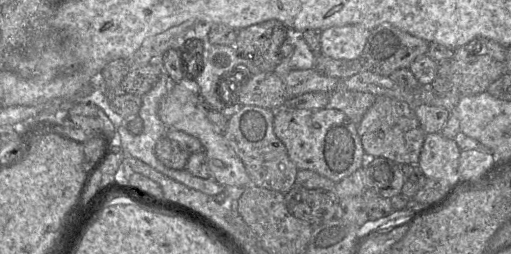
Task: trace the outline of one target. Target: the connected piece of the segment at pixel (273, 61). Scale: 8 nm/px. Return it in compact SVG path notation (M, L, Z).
M267 20L237 30L235 47L262 72L274 72L281 63L280 48L288 28L278 20Z

